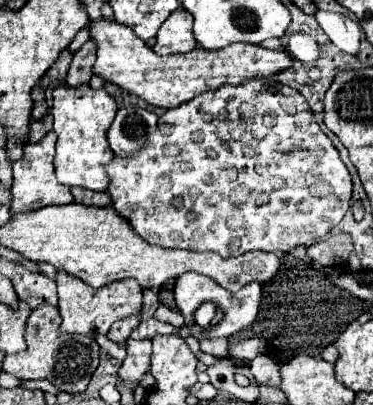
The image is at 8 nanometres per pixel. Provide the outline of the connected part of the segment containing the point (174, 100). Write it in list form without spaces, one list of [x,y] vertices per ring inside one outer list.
[[[99,18],[95,22],[89,22],[87,28],[89,40],[97,44],[97,60],[93,66],[93,74],[143,98],[147,104],[165,110],[189,102],[205,90],[217,90],[223,84],[239,84],[245,78],[267,78],[291,66],[291,56],[287,52],[247,42],[237,42],[221,50],[195,48],[187,54],[157,56],[153,48],[149,48],[141,38],[137,38],[137,34],[125,24]]]

